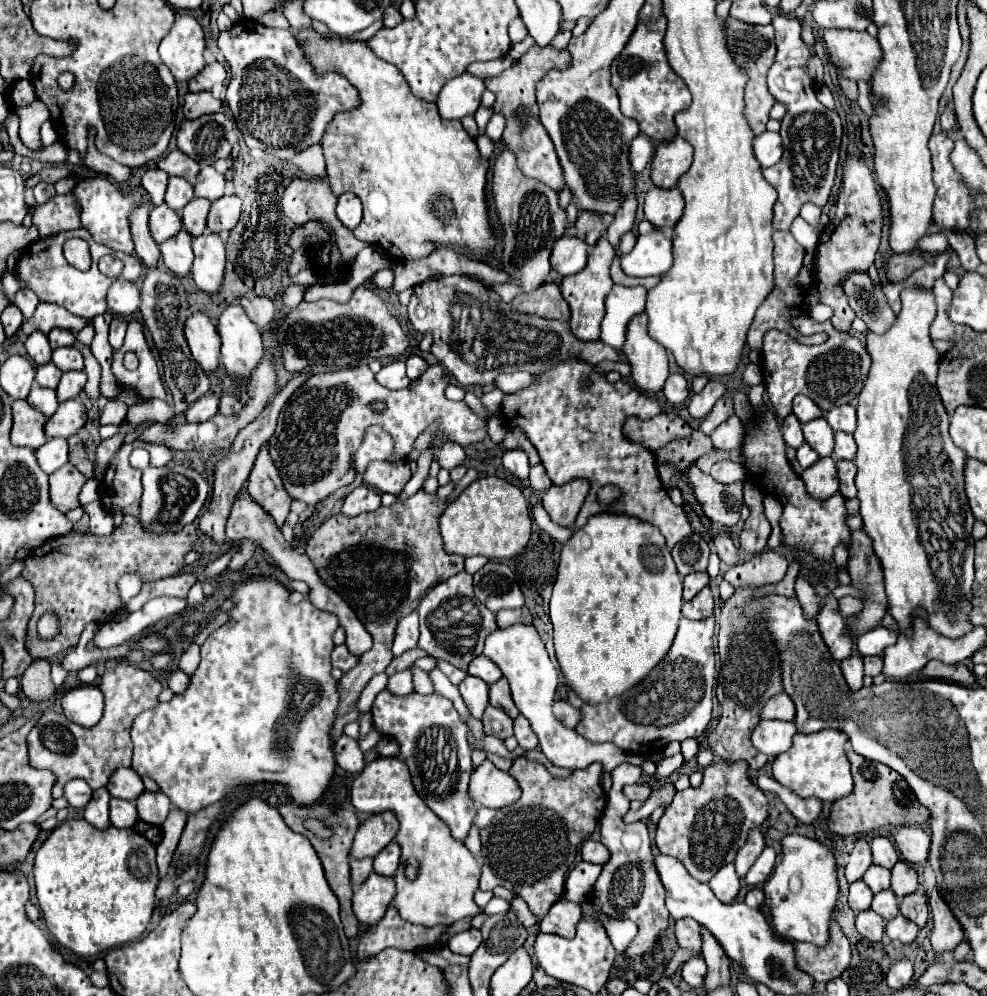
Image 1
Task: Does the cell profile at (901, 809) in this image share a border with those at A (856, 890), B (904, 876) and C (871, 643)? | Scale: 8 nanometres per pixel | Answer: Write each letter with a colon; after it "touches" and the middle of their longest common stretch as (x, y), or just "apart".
A: apart
B: apart
C: apart

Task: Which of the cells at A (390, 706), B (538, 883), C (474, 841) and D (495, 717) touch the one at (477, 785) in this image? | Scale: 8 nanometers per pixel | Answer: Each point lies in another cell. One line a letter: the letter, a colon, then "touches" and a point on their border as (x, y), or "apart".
A: touches (468, 788)
B: touches (520, 789)
C: apart
D: apart

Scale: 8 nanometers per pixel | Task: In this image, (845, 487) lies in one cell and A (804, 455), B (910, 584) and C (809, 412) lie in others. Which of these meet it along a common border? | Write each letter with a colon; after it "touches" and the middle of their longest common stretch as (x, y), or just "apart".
A: apart
B: touches (855, 477)
C: apart

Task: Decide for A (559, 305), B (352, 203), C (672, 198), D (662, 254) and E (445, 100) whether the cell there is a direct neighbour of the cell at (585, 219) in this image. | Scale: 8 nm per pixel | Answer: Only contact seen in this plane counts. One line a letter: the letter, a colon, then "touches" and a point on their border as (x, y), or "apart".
A: apart
B: apart
C: apart
D: apart
E: apart

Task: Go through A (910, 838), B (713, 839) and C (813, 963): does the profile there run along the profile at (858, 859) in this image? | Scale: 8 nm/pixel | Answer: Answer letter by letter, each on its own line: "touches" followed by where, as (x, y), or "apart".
A: apart
B: apart
C: apart

